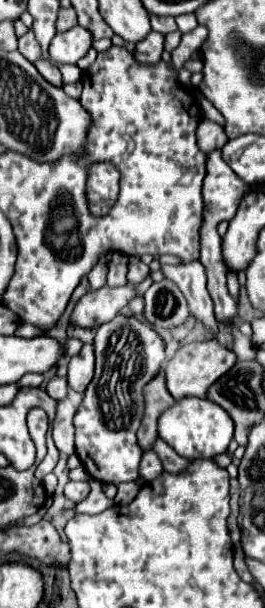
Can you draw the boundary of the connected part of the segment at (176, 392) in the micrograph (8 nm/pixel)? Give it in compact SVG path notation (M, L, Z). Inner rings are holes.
M218 339L202 341L202 343L188 343L178 349L174 359L166 365L166 383L168 391L174 399L182 397L206 397L208 387L220 379L226 371L230 371L236 363L236 353L228 347L224 347Z

